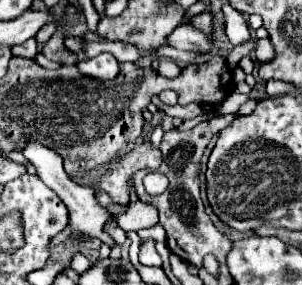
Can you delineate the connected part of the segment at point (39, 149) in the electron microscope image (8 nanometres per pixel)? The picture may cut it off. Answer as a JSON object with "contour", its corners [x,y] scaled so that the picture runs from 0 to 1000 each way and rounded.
{"contour":[[[93,498],[86,519],[73,526],[73,540],[106,568],[106,582],[119,589],[119,611],[132,618],[132,632],[139,632],[166,667],[179,667],[179,674],[199,688],[199,702],[219,716],[219,730],[225,730],[225,744],[232,744],[232,779],[225,779],[225,793],[219,793],[199,821],[172,835],[162,856],[166,874],[192,856],[205,856],[205,849],[219,849],[219,842],[232,842],[232,835],[252,828],[252,821],[311,828],[311,835],[331,835],[331,842],[344,842],[344,849],[358,849],[358,856],[371,863],[371,842],[364,842],[364,835],[344,821],[344,807],[338,807],[364,751],[358,751],[351,730],[338,730],[338,723],[318,709],[311,667],[305,667],[298,653],[252,646],[252,639],[212,604],[212,582],[205,582],[212,561],[205,561],[185,533],[172,533],[166,519],[152,519],[152,512],[126,505],[126,498]]]}

